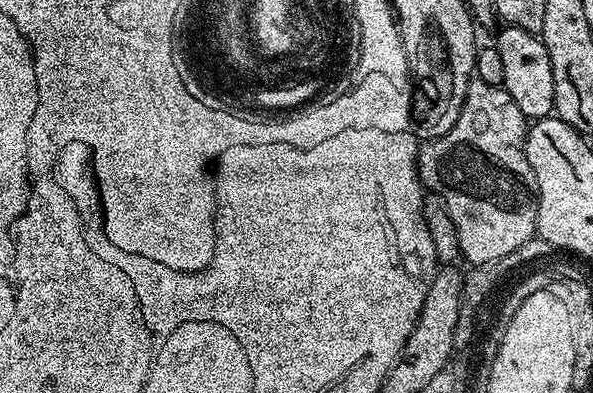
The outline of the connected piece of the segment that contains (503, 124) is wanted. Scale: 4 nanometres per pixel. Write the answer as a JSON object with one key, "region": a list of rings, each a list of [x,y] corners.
{"region":[[[477,77],[470,80],[468,93],[464,105],[460,109],[460,117],[456,117],[456,125],[448,129],[444,137],[427,142],[418,153],[418,175],[422,179],[423,188],[427,192],[439,195],[452,217],[452,225],[456,225],[456,237],[460,237],[460,256],[467,259],[470,267],[479,267],[484,264],[497,264],[502,257],[508,257],[517,247],[524,247],[526,243],[535,238],[538,230],[538,186],[536,185],[536,173],[532,173],[532,165],[528,165],[526,156],[526,132],[528,120],[524,113],[520,113],[520,105],[512,101],[512,97],[506,92],[505,87],[485,84]]]}

